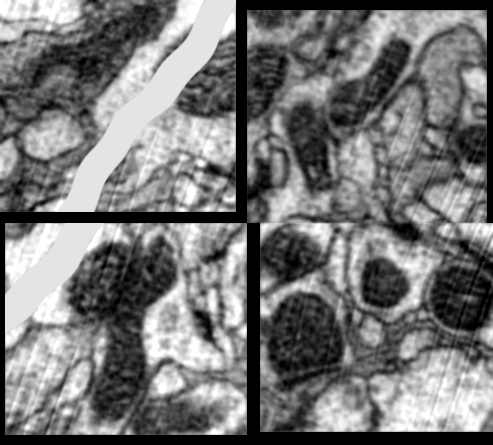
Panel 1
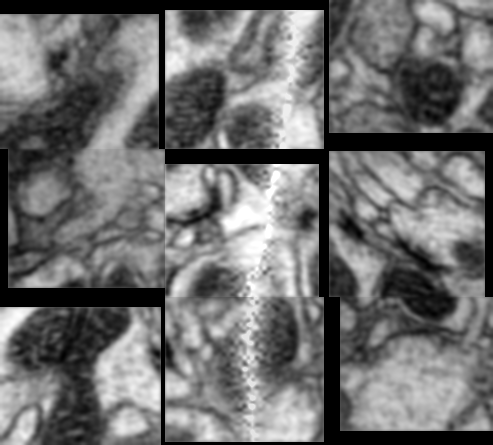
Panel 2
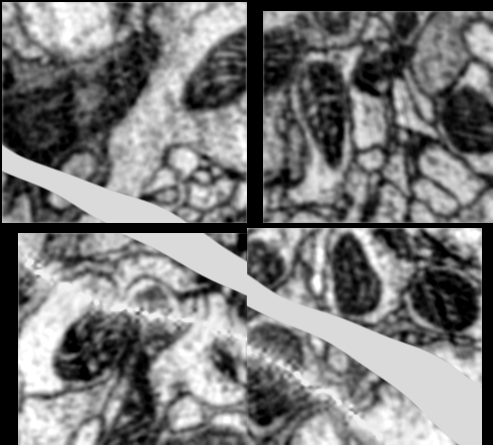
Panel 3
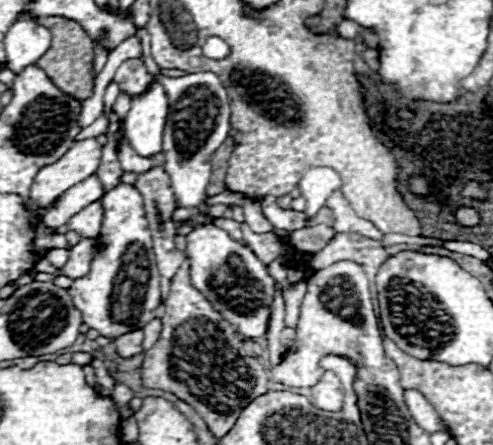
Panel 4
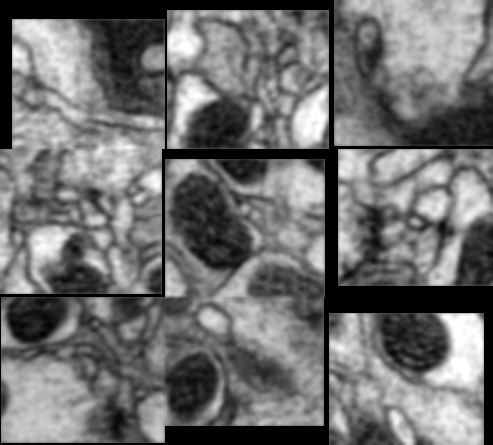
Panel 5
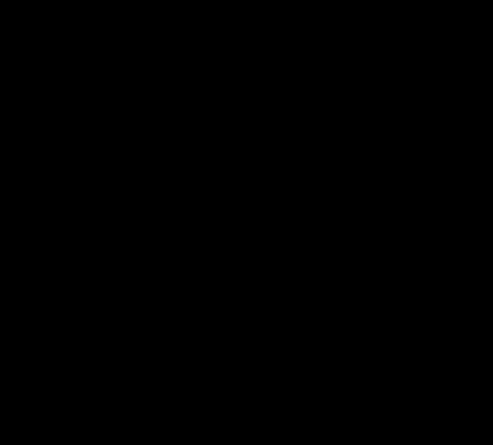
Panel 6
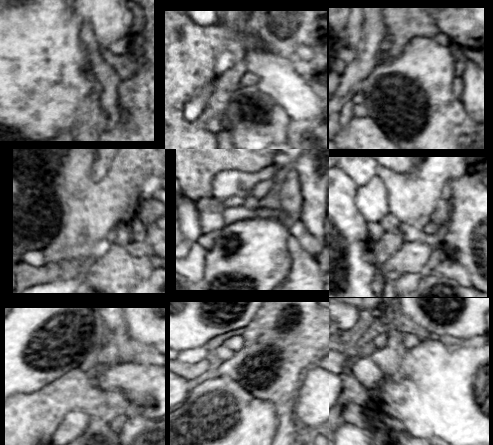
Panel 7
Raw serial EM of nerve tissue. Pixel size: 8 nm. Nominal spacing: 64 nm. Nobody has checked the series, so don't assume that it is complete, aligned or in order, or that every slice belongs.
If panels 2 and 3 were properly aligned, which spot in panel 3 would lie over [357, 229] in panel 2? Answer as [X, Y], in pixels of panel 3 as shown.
[387, 233]

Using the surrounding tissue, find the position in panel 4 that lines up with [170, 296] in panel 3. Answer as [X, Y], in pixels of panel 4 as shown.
[324, 277]

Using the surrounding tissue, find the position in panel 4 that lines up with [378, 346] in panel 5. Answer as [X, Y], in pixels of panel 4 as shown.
[390, 329]

